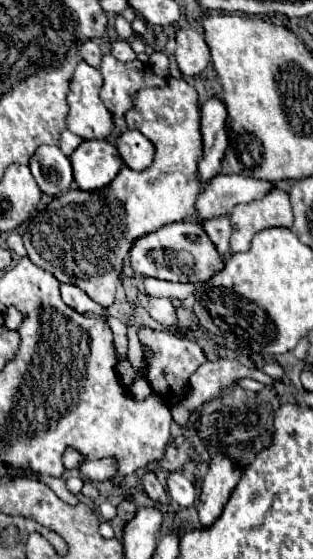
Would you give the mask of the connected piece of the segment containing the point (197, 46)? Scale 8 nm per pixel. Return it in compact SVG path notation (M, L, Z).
M179 29L175 61L185 77L201 75L209 65L209 49L203 35L195 29Z

